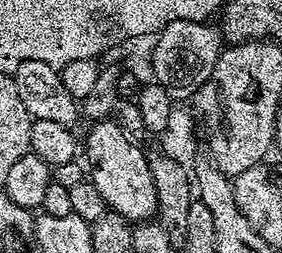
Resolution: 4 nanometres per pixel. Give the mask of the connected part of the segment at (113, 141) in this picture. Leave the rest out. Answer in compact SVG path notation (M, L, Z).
M117 120L95 122L89 129L86 142L84 138L84 154L86 150L85 161L92 167L88 178L96 184L96 192L100 192L113 213L124 216L131 224L153 219L158 213L158 201L147 151L142 146L132 144L132 140L124 136L124 128L120 128Z

